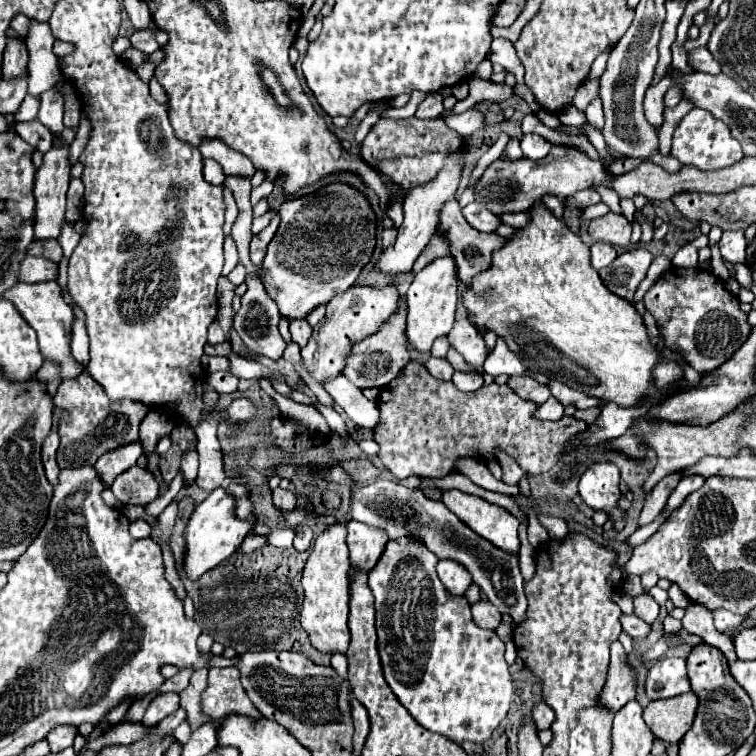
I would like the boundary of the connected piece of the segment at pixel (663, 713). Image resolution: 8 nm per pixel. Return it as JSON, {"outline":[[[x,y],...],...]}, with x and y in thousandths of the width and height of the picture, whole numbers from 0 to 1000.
{"outline":[[[917,914],[890,925],[861,927],[851,940],[851,951],[869,978],[880,983],[898,983],[917,959],[922,930],[925,927]]]}

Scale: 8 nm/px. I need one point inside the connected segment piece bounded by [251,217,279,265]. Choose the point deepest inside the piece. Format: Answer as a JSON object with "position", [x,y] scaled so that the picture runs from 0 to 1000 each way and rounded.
{"position":[343,323]}

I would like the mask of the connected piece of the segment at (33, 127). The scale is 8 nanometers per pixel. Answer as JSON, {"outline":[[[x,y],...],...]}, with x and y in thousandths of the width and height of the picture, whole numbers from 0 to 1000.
{"outline":[[[49,157],[33,160],[33,163],[20,163],[20,176],[28,184],[33,184],[44,197],[49,197],[52,202],[60,202],[67,194],[67,173]]]}

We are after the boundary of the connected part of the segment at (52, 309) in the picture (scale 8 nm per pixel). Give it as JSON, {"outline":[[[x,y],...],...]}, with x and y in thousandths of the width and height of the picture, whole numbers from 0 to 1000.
{"outline":[[[60,372],[60,374],[44,374],[44,377],[22,374],[7,388],[7,393],[17,398],[17,403],[30,417],[30,422],[49,438],[54,470],[78,485],[78,501],[86,504],[86,501],[99,501],[102,496],[107,496],[110,483],[102,480],[99,472],[94,470],[94,430],[99,425],[99,411],[97,411],[97,403],[86,398],[81,377],[75,372],[70,374]]]}

